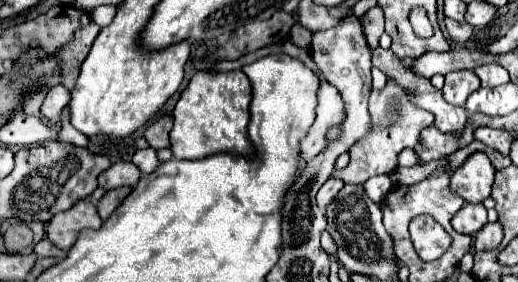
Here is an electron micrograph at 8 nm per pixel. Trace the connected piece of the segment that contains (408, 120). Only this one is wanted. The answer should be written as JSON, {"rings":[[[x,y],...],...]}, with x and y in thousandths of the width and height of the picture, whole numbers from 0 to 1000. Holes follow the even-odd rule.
{"rings":[[[749,277],[745,305],[737,319],[718,319],[714,333],[714,397],[718,397],[718,433],[722,433],[722,461],[699,489],[695,504],[687,504],[676,532],[676,582],[664,603],[653,603],[649,624],[660,631],[668,652],[703,652],[710,631],[726,624],[726,617],[753,617],[764,596],[764,560],[772,546],[772,532],[780,525],[799,525],[807,504],[807,482],[815,468],[815,454],[830,447],[838,433],[838,411],[807,376],[799,376],[788,348],[788,333],[772,333],[776,305],[768,305],[757,277]],[[757,355],[768,355],[768,418],[757,418],[749,397],[749,369]]]}

